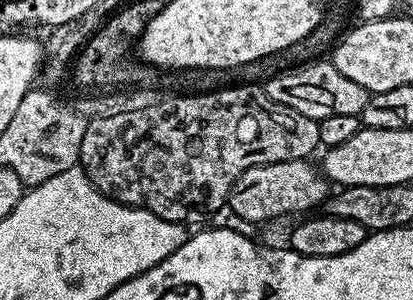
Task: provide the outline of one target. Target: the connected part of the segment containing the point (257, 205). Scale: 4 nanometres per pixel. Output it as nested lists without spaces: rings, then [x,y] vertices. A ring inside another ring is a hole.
[[[310,158],[294,159],[253,165],[253,169],[245,169],[245,173],[241,173],[237,181],[233,181],[231,192],[227,194],[226,206],[229,211],[231,207],[237,218],[244,219],[247,223],[263,223],[266,219],[279,219],[282,215],[293,214],[294,211],[311,213],[322,208],[329,194],[329,180],[311,162]]]

